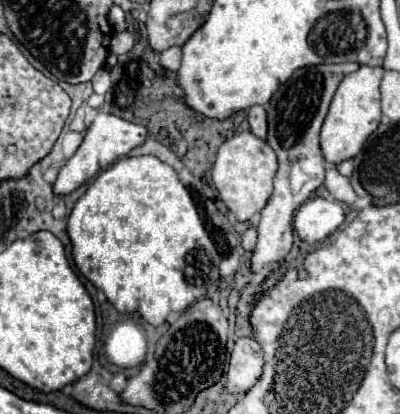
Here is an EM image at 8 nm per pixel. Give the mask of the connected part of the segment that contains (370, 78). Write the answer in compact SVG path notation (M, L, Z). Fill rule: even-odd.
M361 66L357 72L351 72L347 74L335 96L333 96L333 102L329 106L329 112L327 112L327 118L323 122L323 128L321 128L321 150L323 150L323 156L327 162L331 164L341 164L343 160L351 160L355 158L365 140L377 130L379 122L381 122L381 104L379 104L379 84L381 84L381 78L383 78L383 68L381 66Z

